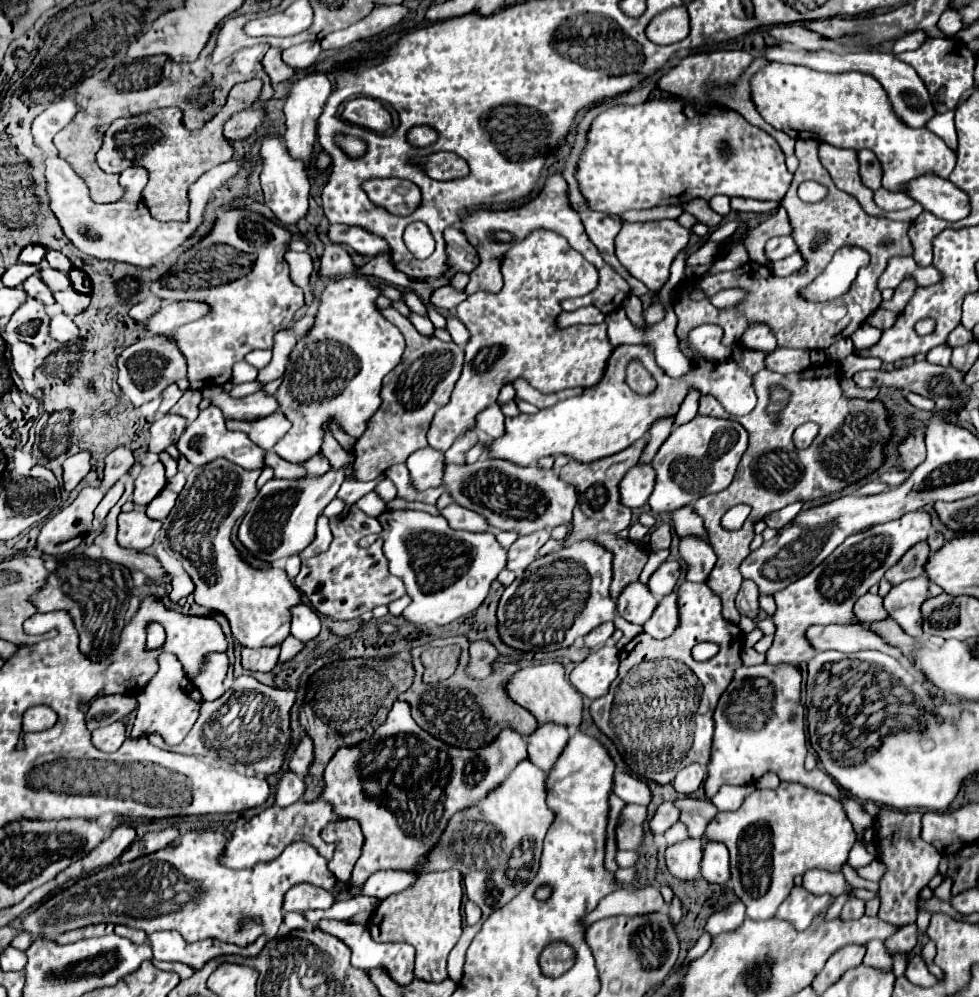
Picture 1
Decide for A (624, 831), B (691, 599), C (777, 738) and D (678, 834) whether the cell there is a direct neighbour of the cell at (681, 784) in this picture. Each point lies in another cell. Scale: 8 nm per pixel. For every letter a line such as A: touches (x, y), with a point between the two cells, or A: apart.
A: apart
B: touches (688, 766)
C: touches (706, 775)
D: apart

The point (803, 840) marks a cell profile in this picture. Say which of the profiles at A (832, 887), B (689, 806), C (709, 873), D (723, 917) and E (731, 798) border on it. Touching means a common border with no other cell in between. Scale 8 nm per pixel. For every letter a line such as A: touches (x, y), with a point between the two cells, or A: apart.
A: touches (821, 869)
B: touches (707, 824)
C: touches (728, 855)
D: touches (743, 904)
E: touches (740, 804)

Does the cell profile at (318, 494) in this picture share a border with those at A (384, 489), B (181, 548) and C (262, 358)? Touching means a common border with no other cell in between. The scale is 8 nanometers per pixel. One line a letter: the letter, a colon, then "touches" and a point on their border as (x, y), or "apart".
A: apart
B: touches (250, 503)
C: apart

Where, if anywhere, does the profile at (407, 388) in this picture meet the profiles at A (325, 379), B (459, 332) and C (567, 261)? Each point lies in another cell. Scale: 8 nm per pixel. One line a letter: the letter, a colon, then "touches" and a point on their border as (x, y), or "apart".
A: touches (388, 372)
B: touches (458, 344)
C: touches (449, 397)

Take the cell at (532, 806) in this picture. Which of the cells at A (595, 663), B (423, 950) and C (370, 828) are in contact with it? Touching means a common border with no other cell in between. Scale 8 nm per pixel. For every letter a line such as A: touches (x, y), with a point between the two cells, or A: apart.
A: apart
B: touches (446, 870)
C: touches (468, 806)

